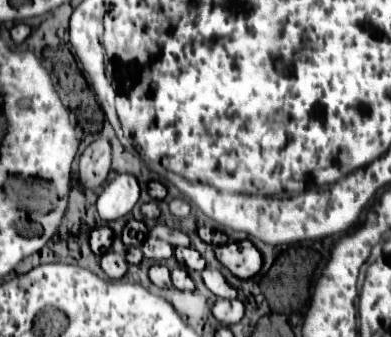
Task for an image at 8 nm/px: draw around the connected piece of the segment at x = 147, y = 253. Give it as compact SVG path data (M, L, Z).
M151 236L141 244L141 250L143 250L143 258L155 260L155 262L161 262L161 260L167 260L167 258L173 256L171 244L157 240L157 238L151 238Z

